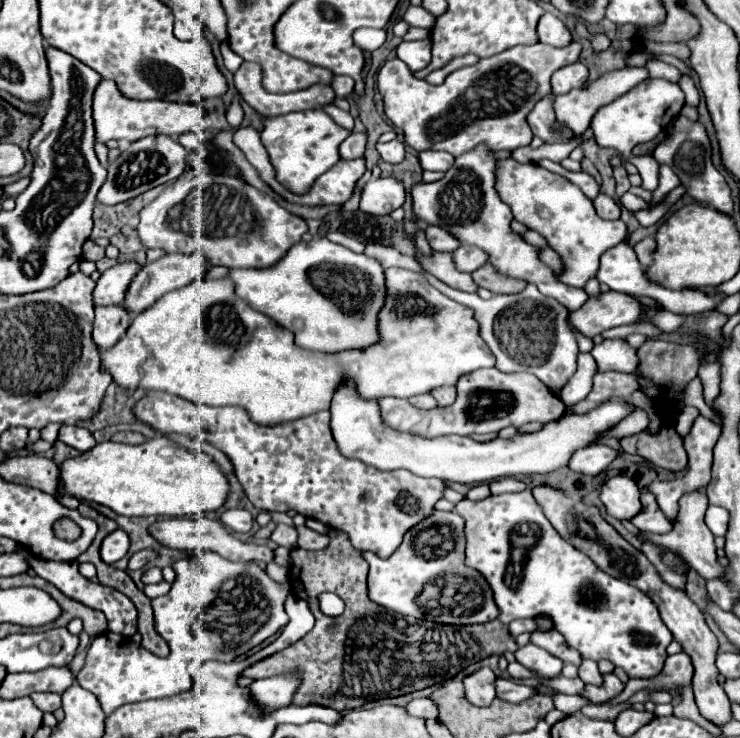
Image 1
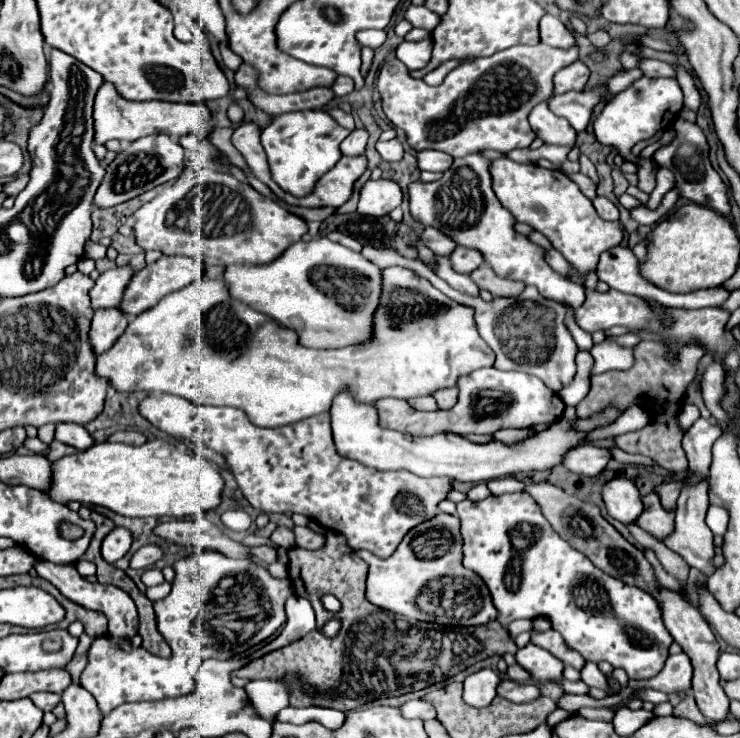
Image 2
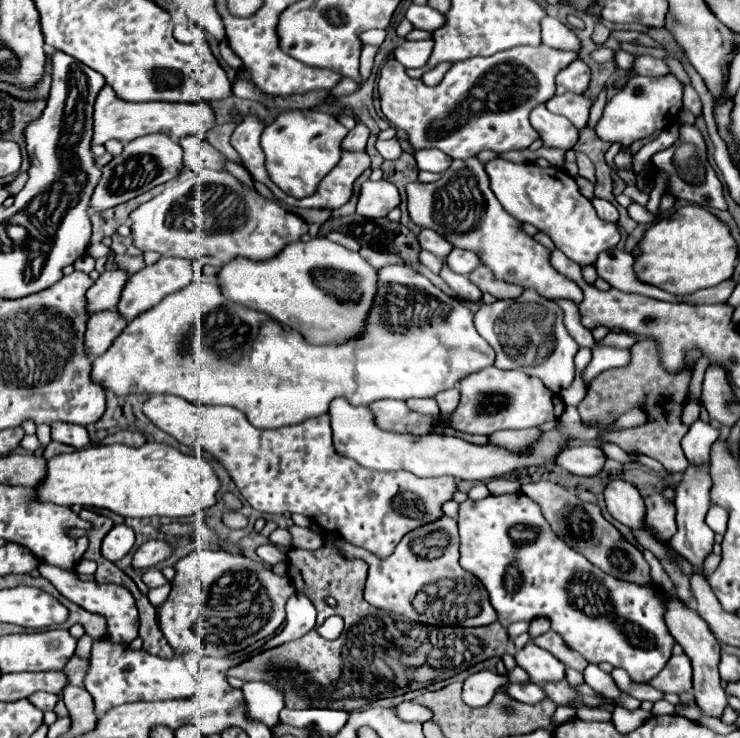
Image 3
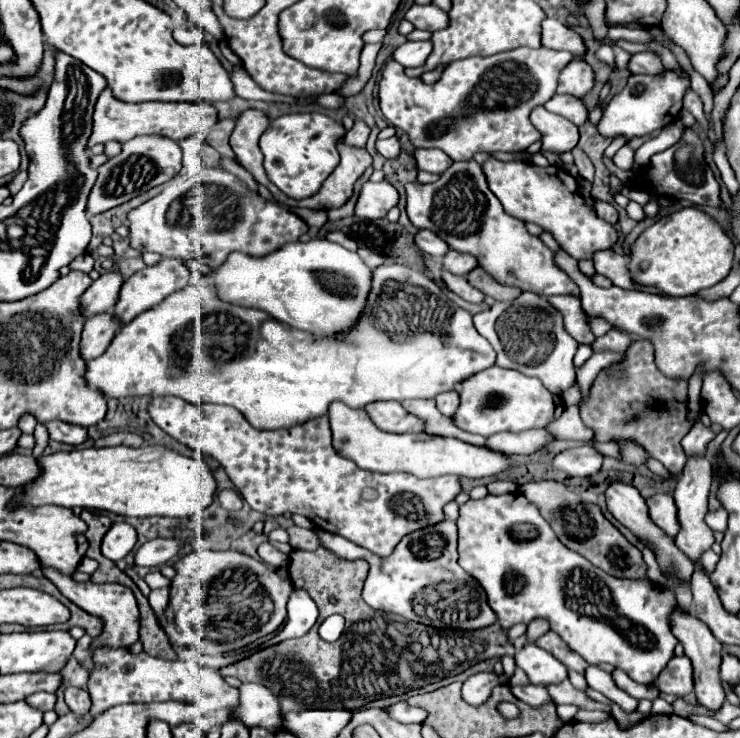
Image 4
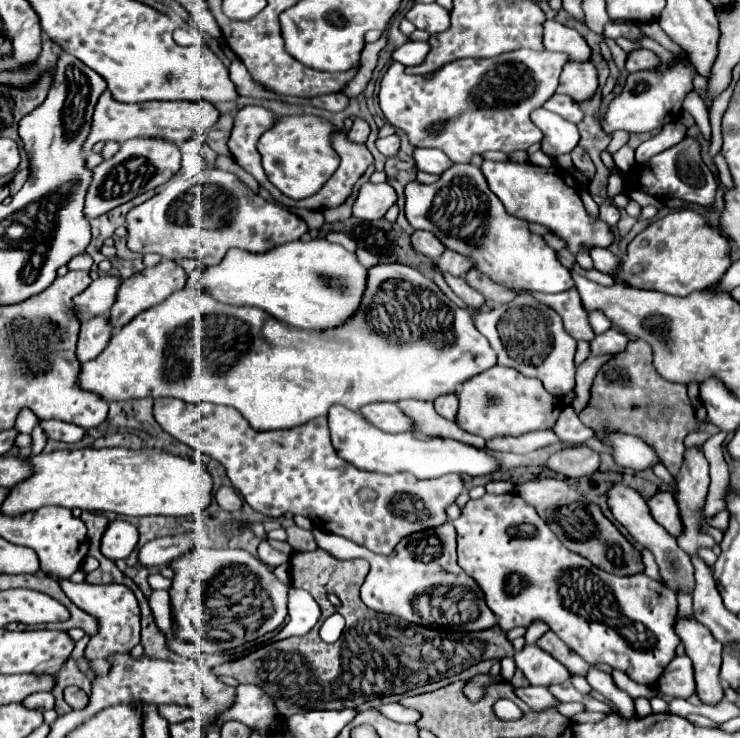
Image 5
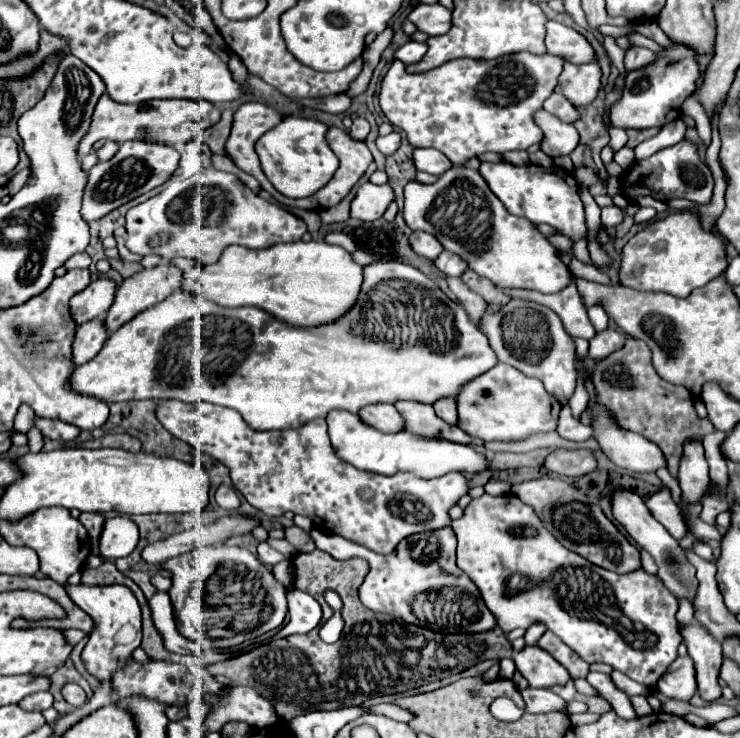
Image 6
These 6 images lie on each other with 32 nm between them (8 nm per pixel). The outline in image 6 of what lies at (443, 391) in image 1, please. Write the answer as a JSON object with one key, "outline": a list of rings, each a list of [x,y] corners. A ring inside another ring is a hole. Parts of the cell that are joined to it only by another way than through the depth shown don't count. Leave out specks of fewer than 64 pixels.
{"outline":[[[454,398],[436,400],[434,410],[436,410],[436,414],[438,414],[444,422],[448,422],[448,424],[452,424],[452,426],[458,424],[458,412],[456,412],[456,400],[454,400]]]}

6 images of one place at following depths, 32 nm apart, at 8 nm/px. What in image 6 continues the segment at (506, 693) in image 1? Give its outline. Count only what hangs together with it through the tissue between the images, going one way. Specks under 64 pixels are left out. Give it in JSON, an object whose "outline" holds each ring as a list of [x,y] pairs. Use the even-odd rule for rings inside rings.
{"outline":[[[526,688],[520,690],[524,702],[526,702],[526,710],[532,714],[550,714],[550,712],[566,712],[566,700],[562,700],[558,694],[554,694],[552,690],[546,688]]]}

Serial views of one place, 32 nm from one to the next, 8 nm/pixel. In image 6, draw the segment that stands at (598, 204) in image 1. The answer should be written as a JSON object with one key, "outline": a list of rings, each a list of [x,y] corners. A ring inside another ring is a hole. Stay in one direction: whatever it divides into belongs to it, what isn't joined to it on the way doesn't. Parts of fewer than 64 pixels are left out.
{"outline":[[[608,206],[608,208],[602,208],[602,224],[604,228],[614,228],[618,226],[626,216],[626,210],[622,210],[620,206]]]}

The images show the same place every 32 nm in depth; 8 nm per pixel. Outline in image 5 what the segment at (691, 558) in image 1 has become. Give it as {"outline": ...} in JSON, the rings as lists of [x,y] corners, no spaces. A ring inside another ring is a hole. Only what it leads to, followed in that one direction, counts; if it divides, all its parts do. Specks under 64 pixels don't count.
{"outline":[[[686,448],[684,462],[678,474],[678,506],[684,522],[684,534],[678,538],[678,546],[686,554],[696,554],[698,548],[712,548],[717,543],[710,536],[698,530],[702,520],[702,506],[708,494],[708,460],[704,458],[702,448]]]}

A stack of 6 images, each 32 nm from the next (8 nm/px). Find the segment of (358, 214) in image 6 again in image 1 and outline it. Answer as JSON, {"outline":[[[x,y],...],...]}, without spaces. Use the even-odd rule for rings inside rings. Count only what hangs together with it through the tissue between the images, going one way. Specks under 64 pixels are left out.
{"outline":[[[396,178],[370,180],[360,198],[360,210],[372,216],[384,216],[404,204],[404,186]]]}

